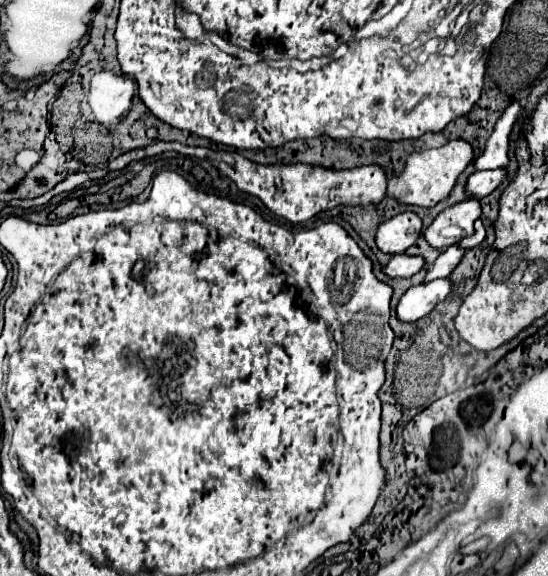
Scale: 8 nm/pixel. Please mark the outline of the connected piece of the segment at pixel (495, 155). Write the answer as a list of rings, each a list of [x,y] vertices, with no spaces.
[[[514,101],[504,111],[504,115],[498,119],[498,123],[486,143],[486,149],[476,159],[476,169],[498,169],[498,167],[506,167],[510,163],[510,157],[508,157],[510,133],[514,129],[514,125],[522,119],[522,115],[524,115],[524,107],[520,101]]]

